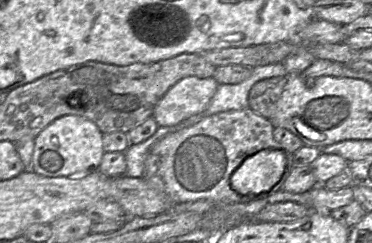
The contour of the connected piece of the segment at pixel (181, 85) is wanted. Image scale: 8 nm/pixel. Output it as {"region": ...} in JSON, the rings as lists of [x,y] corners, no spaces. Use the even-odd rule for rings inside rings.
{"region":[[[188,76],[175,83],[156,104],[152,117],[158,126],[174,126],[203,112],[219,83],[213,78]]]}

